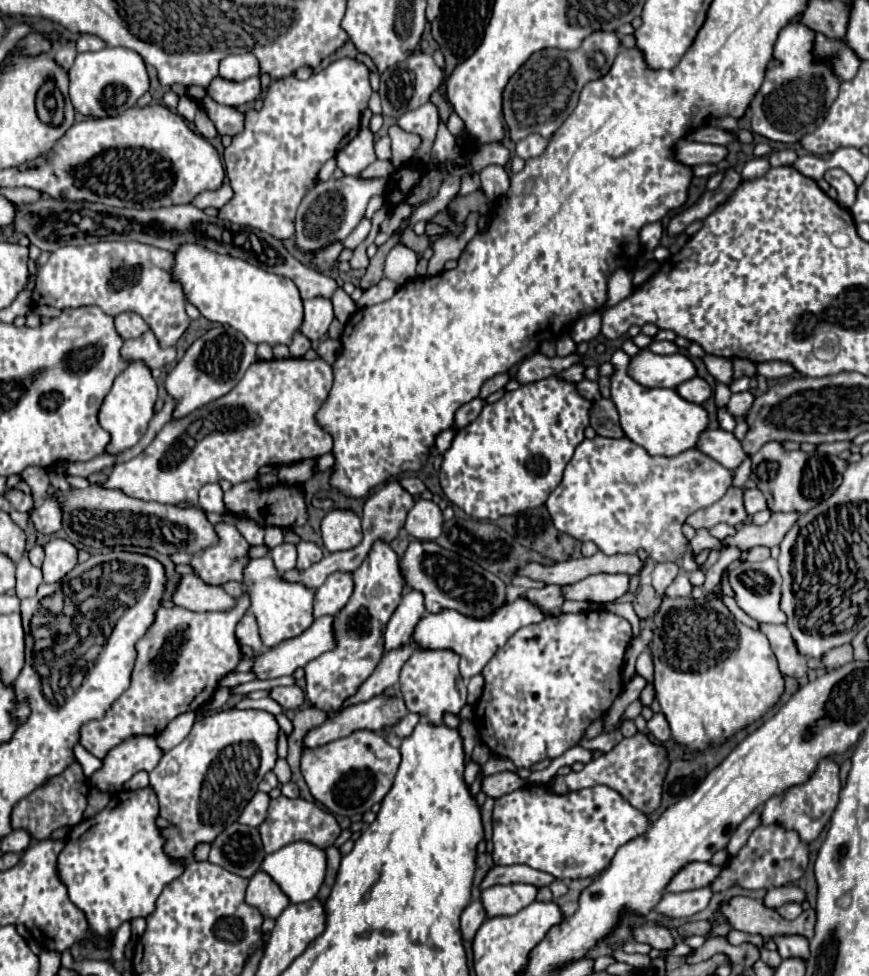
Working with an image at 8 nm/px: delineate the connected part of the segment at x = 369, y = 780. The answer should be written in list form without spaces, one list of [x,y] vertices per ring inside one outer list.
[[[356,730],[346,738],[314,748],[302,756],[302,776],[310,794],[328,812],[336,816],[354,816],[368,812],[390,792],[400,766],[400,752],[370,730]]]

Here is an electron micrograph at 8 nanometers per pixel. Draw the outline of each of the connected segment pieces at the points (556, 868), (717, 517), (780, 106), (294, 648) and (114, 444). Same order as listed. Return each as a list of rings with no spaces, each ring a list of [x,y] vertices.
[[[524,786],[496,800],[494,806],[494,864],[526,864],[554,878],[590,878],[602,872],[620,846],[648,828],[644,812],[636,810],[608,786],[550,794],[544,786]]]
[[[730,488],[724,498],[714,502],[708,508],[702,508],[686,518],[686,524],[690,524],[694,530],[698,528],[712,528],[720,522],[726,522],[730,526],[740,526],[748,520],[748,514],[742,504],[742,490],[740,488]]]
[[[796,20],[780,30],[774,46],[774,58],[780,64],[766,70],[766,78],[750,104],[752,130],[756,134],[774,142],[794,144],[804,134],[818,128],[818,124],[826,118],[830,104],[838,96],[840,80],[834,76],[830,64],[812,60],[812,44],[814,32]]]
[[[320,616],[314,620],[314,624],[302,634],[296,636],[294,640],[284,640],[278,648],[266,650],[262,656],[256,656],[256,664],[254,664],[254,672],[258,674],[260,680],[266,678],[280,678],[280,676],[292,676],[298,668],[304,668],[308,662],[316,660],[318,656],[322,656],[324,652],[330,652],[336,648],[336,630],[334,630],[334,616]]]
[[[130,362],[130,366],[114,380],[114,386],[110,390],[110,394],[106,396],[98,420],[102,424],[102,428],[106,428],[112,436],[106,452],[118,454],[126,448],[132,448],[146,432],[148,422],[154,416],[154,404],[158,400],[158,386],[156,380],[152,378],[150,368],[144,362]]]

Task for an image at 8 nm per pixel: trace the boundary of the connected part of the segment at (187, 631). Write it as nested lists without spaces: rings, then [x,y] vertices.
[[[242,592],[242,596],[236,598],[234,608],[222,612],[192,612],[178,606],[158,608],[152,626],[136,644],[136,662],[132,668],[132,682],[128,690],[110,706],[110,710],[104,714],[102,720],[86,722],[80,728],[80,744],[96,758],[104,758],[112,748],[116,748],[126,738],[142,734],[158,736],[178,714],[196,712],[198,708],[206,706],[212,700],[216,688],[220,686],[220,680],[226,674],[234,672],[238,662],[242,660],[242,650],[234,630],[248,608],[250,608],[248,592]]]

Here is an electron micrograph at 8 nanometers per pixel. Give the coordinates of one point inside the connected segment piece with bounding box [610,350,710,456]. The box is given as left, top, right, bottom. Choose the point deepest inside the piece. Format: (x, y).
(664, 424)

